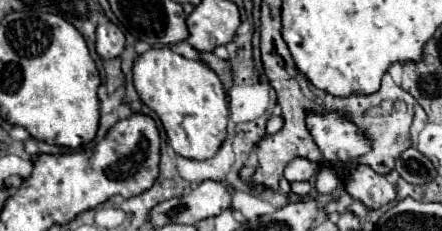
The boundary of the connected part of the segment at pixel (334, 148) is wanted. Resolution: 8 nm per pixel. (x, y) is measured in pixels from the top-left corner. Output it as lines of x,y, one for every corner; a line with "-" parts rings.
329,112
329,116
309,116
309,132
317,140
327,160
351,160
369,150
369,140
357,132
355,124
349,124
341,112

